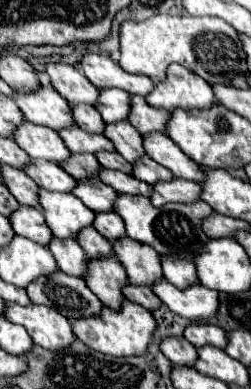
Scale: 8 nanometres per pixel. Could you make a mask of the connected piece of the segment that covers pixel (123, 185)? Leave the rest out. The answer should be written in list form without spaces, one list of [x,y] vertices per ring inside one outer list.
[[[103,168],[101,172],[99,172],[99,178],[105,182],[105,184],[109,184],[109,186],[113,186],[119,194],[141,194],[141,196],[151,196],[151,192],[153,192],[153,186],[151,184],[147,184],[147,182],[141,182],[141,180],[137,180],[137,178],[133,178],[133,176],[127,176],[127,174],[123,174],[123,172],[117,172],[117,170],[107,170],[107,168]]]

